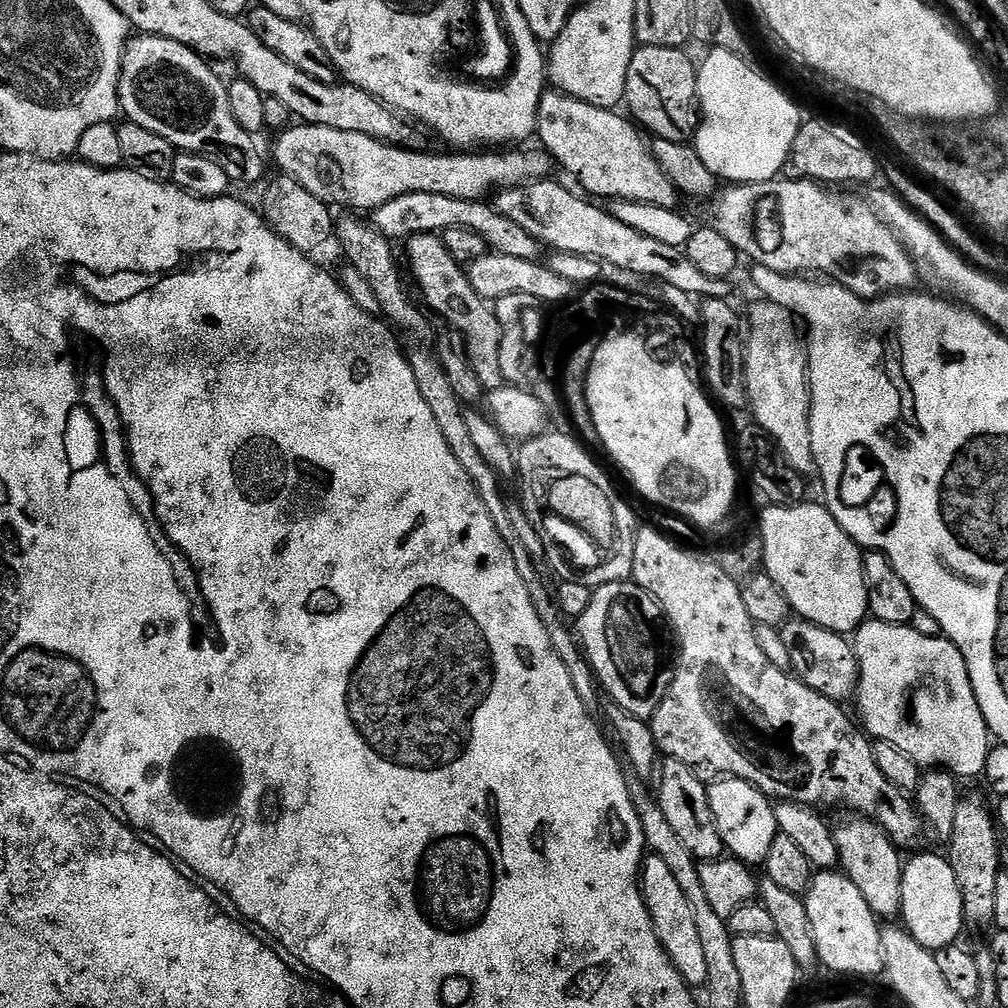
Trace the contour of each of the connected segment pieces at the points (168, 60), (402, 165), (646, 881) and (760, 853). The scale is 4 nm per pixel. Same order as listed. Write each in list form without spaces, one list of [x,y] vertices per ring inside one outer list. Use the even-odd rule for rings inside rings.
[[[147,34],[137,35],[135,38],[129,39],[126,49],[126,63],[124,65],[124,74],[122,77],[122,104],[126,110],[127,119],[133,124],[142,126],[146,130],[154,130],[154,134],[162,134],[162,138],[166,138],[166,142],[170,142],[180,152],[197,152],[203,156],[210,156],[225,165],[233,177],[236,176],[240,180],[260,180],[264,176],[264,152],[256,145],[257,137],[253,133],[247,132],[245,128],[238,122],[238,118],[234,118],[230,98],[228,97],[228,84],[220,81],[220,76],[211,68],[213,65],[209,63],[205,57],[201,56],[192,48],[188,48],[185,44],[174,42],[170,38],[162,38],[161,36],[150,36]]]
[[[297,123],[295,126],[289,126],[279,133],[279,140],[276,144],[276,164],[280,167],[279,171],[285,176],[294,178],[302,186],[306,186],[306,190],[310,190],[310,194],[314,194],[325,204],[329,206],[337,206],[341,204],[344,210],[360,210],[356,208],[368,208],[367,210],[375,210],[378,206],[382,206],[386,202],[390,202],[394,198],[402,198],[402,194],[410,194],[411,192],[425,192],[426,194],[446,194],[452,198],[466,198],[467,200],[484,200],[493,194],[499,193],[506,188],[516,188],[519,184],[526,184],[534,180],[542,180],[553,175],[552,164],[553,157],[547,151],[541,150],[539,147],[532,148],[529,152],[508,152],[512,150],[488,150],[485,156],[468,156],[472,154],[460,154],[464,156],[435,156],[432,152],[412,152],[411,147],[397,146],[395,144],[386,144],[382,140],[376,140],[373,136],[366,134],[358,134],[357,132],[347,132],[346,130],[334,130],[330,126],[322,126],[321,124]]]
[[[649,855],[642,865],[642,887],[644,901],[648,904],[648,912],[656,926],[656,933],[674,966],[682,974],[684,983],[699,986],[706,982],[708,967],[706,966],[706,950],[702,946],[702,938],[698,938],[698,922],[686,894],[682,894],[682,886],[678,886],[678,878],[674,876],[670,866],[660,856]]]
[[[720,778],[708,789],[712,819],[716,828],[724,838],[727,851],[735,859],[743,860],[749,866],[763,865],[770,854],[770,846],[774,846],[774,838],[778,835],[776,809],[773,801],[760,789],[755,788],[748,780]]]

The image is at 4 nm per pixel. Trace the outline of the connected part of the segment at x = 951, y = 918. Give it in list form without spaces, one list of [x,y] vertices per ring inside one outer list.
[[[924,852],[921,856],[909,859],[904,865],[902,920],[911,935],[931,950],[943,950],[961,938],[960,931],[965,931],[964,898],[956,871],[947,855],[935,856]]]

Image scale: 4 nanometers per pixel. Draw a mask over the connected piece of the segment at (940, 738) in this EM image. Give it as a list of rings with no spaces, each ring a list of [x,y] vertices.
[[[869,618],[856,629],[854,633],[854,647],[856,649],[856,657],[860,659],[860,687],[858,689],[858,701],[860,700],[860,716],[864,719],[863,727],[866,729],[869,737],[876,740],[885,740],[894,746],[898,746],[898,750],[902,750],[911,760],[915,760],[917,764],[928,770],[944,769],[957,777],[976,776],[985,771],[988,767],[990,759],[990,743],[988,744],[988,736],[990,740],[990,729],[987,720],[984,718],[984,711],[980,708],[980,699],[976,696],[976,690],[972,685],[972,675],[968,672],[968,663],[961,652],[959,644],[951,638],[940,636],[927,636],[924,632],[912,628],[908,624],[891,624],[885,620]]]

